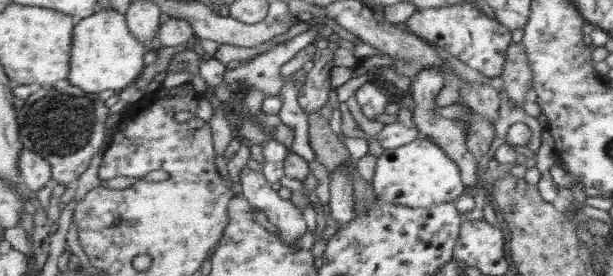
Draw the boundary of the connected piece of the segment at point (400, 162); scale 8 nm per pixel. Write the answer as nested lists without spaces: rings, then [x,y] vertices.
[[[417,138],[398,148],[384,149],[376,160],[371,185],[376,198],[408,208],[428,208],[453,203],[464,192],[459,168],[439,146],[429,138]]]

